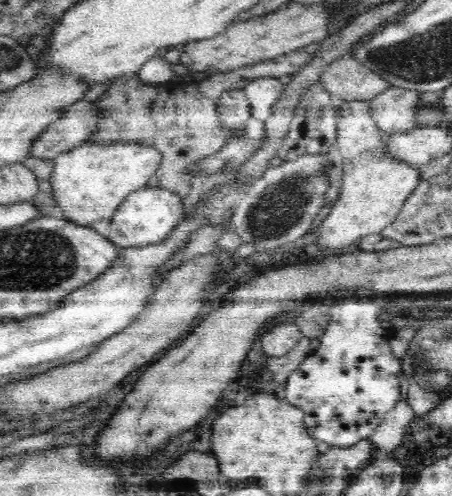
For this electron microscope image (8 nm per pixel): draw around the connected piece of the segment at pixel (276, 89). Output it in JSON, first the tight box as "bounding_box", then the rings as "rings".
{"bounding_box":[243,77,285,123],"rings":[[[272,77],[255,78],[248,82],[243,92],[250,102],[251,117],[265,123],[285,88],[280,80]]]}

